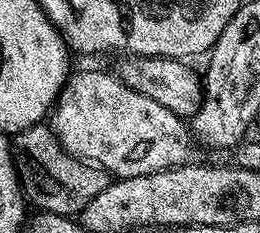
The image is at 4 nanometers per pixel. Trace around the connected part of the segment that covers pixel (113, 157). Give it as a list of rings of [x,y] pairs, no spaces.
[[[74,71],[51,109],[51,127],[67,154],[96,164],[118,180],[181,167],[197,158],[195,138],[186,121],[125,85],[113,72]]]

